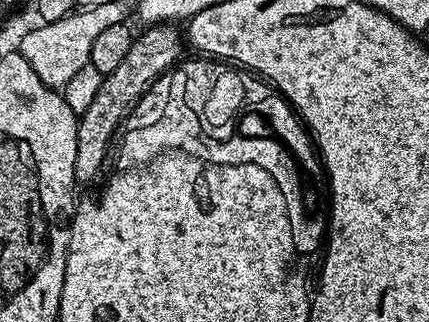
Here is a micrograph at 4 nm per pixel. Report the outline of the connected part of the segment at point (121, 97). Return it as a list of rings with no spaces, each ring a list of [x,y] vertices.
[[[172,24],[149,25],[145,34],[133,37],[130,52],[122,59],[122,64],[114,72],[103,75],[100,87],[90,108],[78,115],[76,124],[76,155],[74,172],[77,183],[92,182],[96,173],[104,166],[110,150],[110,140],[116,130],[125,125],[125,118],[135,108],[136,102],[151,88],[153,82],[169,73],[181,61],[180,38],[176,35],[177,27]]]

